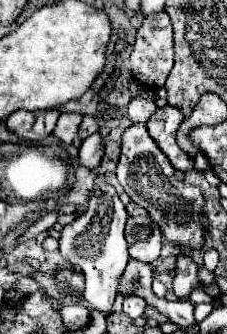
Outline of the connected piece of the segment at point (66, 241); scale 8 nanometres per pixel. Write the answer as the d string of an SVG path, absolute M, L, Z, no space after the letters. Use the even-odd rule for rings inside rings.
M104 182L90 196L86 212L78 220L74 220L72 224L62 228L60 254L64 256L66 262L70 262L70 266L84 272L86 284L83 296L92 308L98 308L106 316L112 312L118 276L122 276L126 262L128 262L128 242L124 238L126 220L128 220L126 206L120 202L118 192L114 190L114 186ZM110 232L114 232L114 246L112 246L112 234Z

